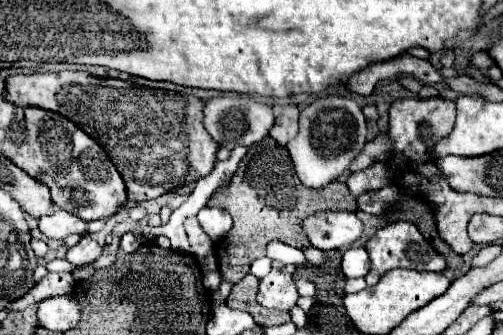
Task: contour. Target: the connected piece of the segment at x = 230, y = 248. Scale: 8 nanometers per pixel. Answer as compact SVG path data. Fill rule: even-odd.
M266 136L262 142L250 146L248 154L240 160L238 170L228 182L228 186L218 188L208 200L208 206L224 208L234 218L234 226L230 228L226 238L222 238L214 246L222 278L234 284L240 282L250 272L250 264L256 258L264 256L264 248L272 240L280 240L294 248L310 246L306 234L300 230L302 218L316 210L357 212L354 202L356 200L352 198L348 186L338 180L321 189L305 187L294 171L288 150L276 144L270 136Z

